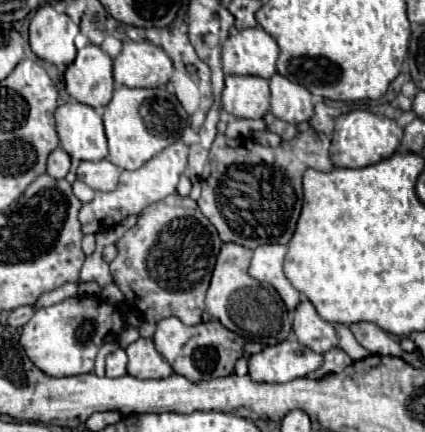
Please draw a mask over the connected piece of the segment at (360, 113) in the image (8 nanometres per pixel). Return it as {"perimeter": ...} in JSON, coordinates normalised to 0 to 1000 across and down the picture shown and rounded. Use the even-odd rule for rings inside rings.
{"perimeter":[[[828,255],[819,264],[795,269],[791,278],[776,361],[791,389],[856,389],[904,366],[918,366],[936,347],[941,324],[946,324],[946,296],[922,273],[889,269],[861,255]]]}

